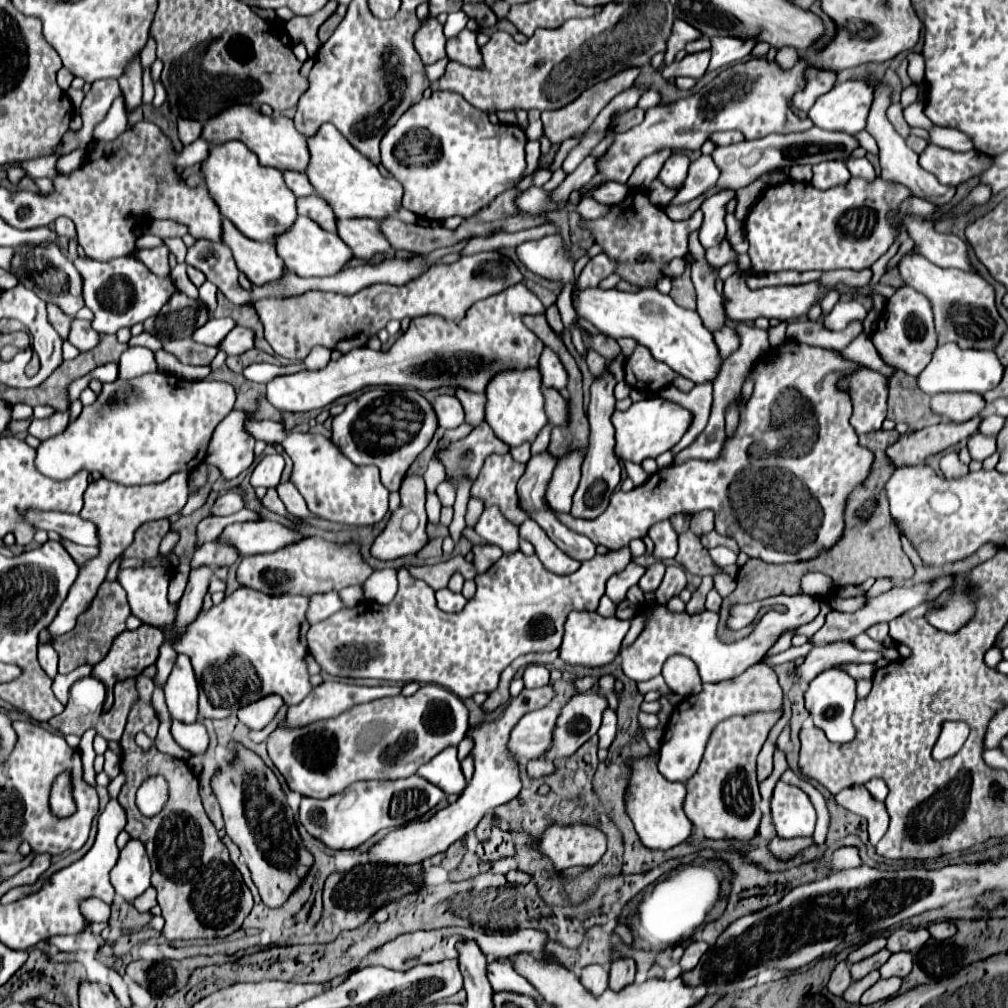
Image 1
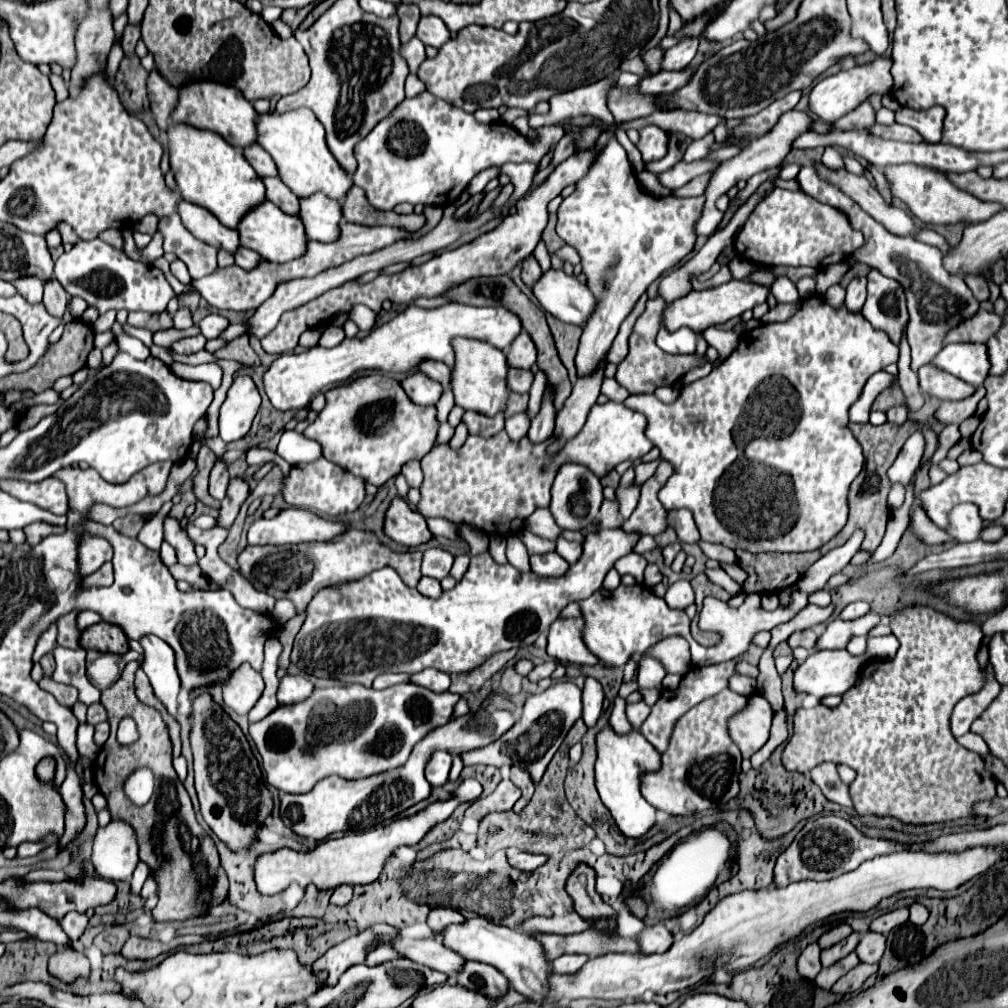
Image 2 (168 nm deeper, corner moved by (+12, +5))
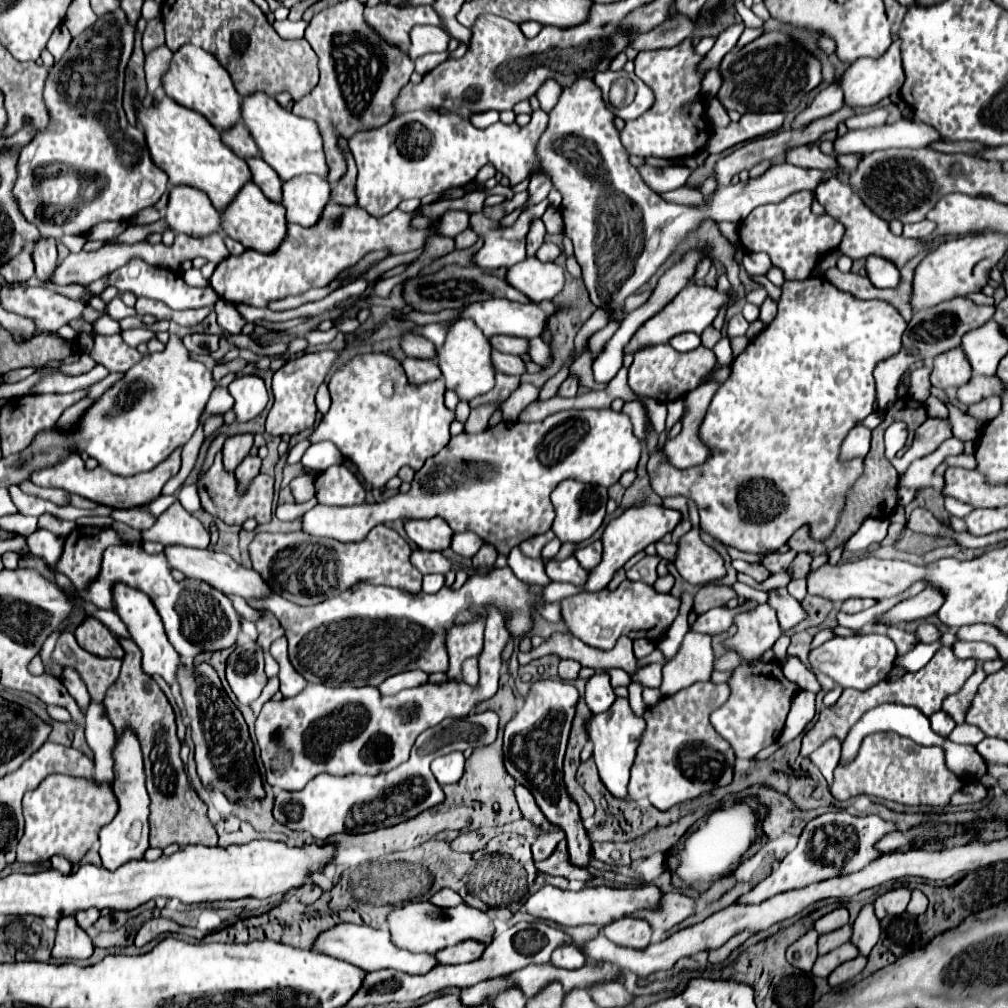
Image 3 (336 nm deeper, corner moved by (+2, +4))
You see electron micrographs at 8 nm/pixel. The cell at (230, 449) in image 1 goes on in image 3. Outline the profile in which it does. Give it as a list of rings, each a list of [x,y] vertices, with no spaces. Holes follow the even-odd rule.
[[[241,375],[231,381],[227,387],[231,397],[235,399],[237,421],[249,421],[257,417],[267,405],[267,389],[261,377],[257,375]]]

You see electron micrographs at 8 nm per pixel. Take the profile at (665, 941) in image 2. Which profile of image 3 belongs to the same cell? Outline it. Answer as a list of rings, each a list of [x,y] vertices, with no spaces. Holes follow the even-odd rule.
[[[619,919],[611,925],[605,925],[601,933],[615,945],[645,949],[651,943],[651,927],[643,919]]]

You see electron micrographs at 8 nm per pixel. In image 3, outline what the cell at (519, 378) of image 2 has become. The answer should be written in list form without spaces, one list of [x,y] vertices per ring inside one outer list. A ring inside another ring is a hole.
[[[491,351],[491,363],[495,367],[495,371],[507,373],[507,375],[521,375],[525,371],[525,363],[521,357],[515,355],[503,355],[499,351]]]

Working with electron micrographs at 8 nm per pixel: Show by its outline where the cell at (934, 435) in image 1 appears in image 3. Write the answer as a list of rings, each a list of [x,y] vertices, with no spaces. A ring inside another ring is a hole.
[[[973,375],[965,385],[957,389],[957,399],[965,405],[973,405],[993,393],[1003,393],[1003,381],[999,381],[997,375]]]

